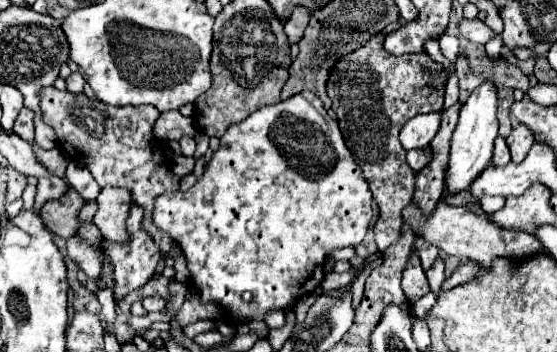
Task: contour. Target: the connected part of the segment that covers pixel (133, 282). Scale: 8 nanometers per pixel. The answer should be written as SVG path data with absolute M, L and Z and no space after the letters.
M130 207L130 217L126 221L126 227L130 231L130 243L128 245L116 245L110 241L104 241L104 247L114 263L114 297L120 299L122 295L140 289L152 275L160 261L158 245L142 231L142 211L138 207Z

